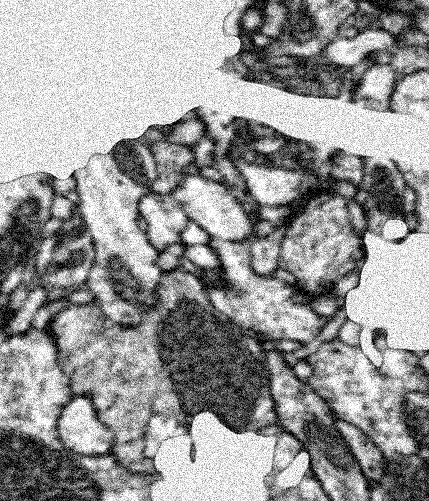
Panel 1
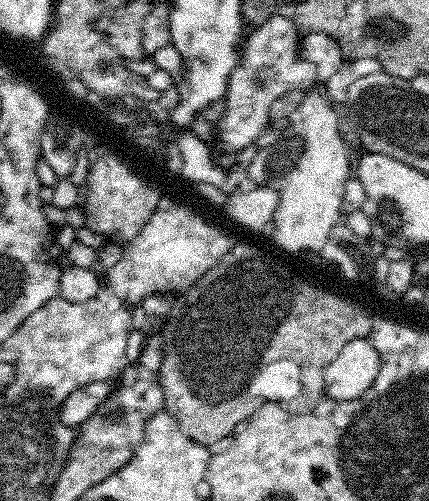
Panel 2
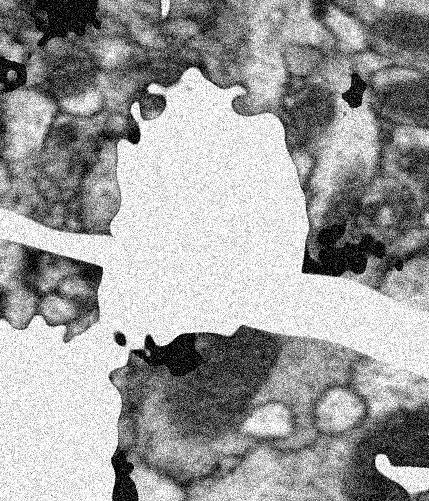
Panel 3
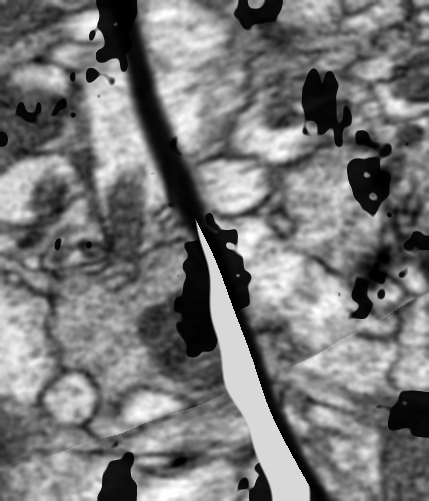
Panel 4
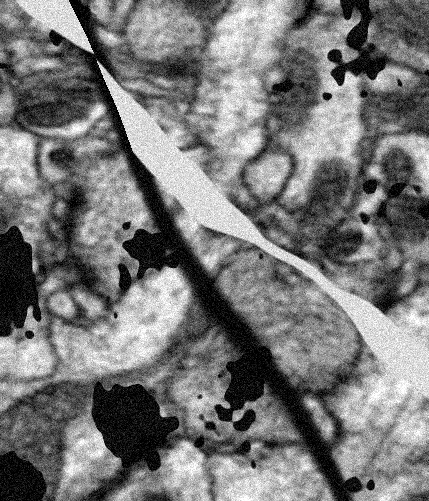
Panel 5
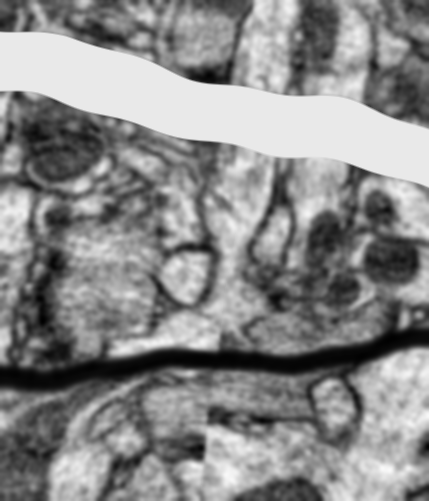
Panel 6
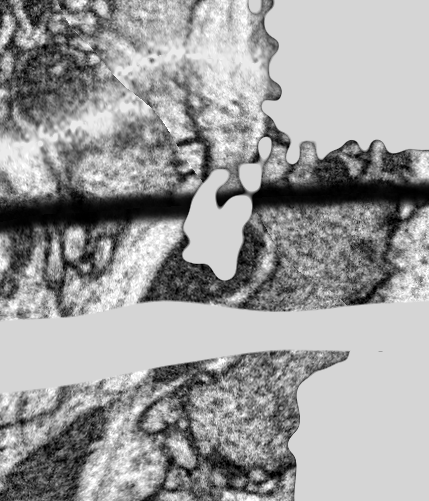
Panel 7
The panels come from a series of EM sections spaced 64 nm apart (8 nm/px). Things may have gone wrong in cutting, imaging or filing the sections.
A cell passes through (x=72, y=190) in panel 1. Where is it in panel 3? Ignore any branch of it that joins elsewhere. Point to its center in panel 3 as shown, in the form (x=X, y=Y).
(x=389, y=165)

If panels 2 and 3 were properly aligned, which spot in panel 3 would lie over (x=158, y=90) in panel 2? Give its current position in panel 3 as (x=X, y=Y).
(x=187, y=36)

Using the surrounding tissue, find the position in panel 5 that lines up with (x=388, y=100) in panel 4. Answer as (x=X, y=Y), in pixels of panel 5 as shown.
(x=88, y=121)

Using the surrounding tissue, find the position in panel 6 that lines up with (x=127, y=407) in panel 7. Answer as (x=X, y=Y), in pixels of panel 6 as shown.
(x=83, y=406)

